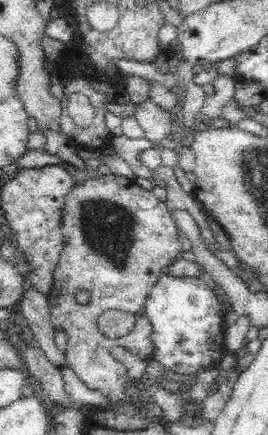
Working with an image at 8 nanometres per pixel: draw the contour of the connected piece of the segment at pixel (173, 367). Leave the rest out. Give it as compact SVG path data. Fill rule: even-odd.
M165 276L151 288L141 310L141 317L152 323L149 340L153 343L153 362L163 371L178 375L188 375L195 379L200 369L209 369L223 359L228 352L225 345L226 324L224 323L223 303L212 288L198 279Z

